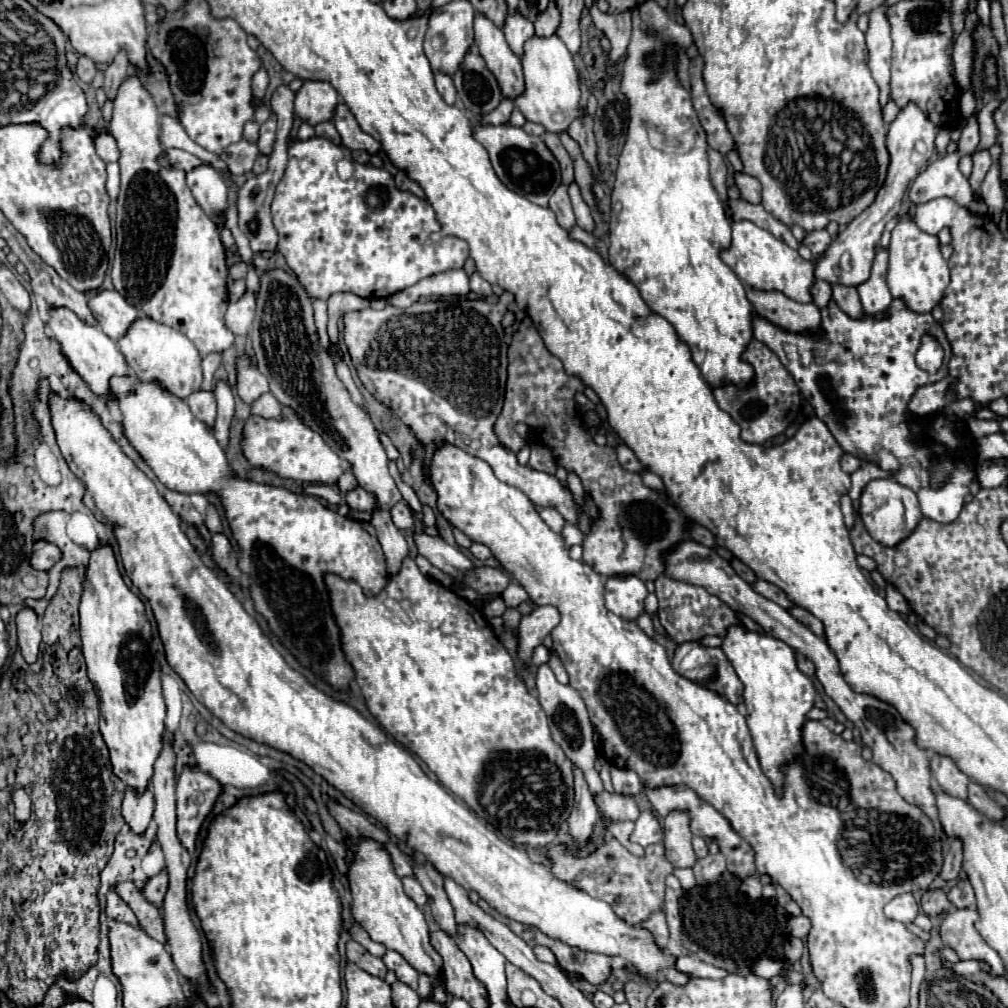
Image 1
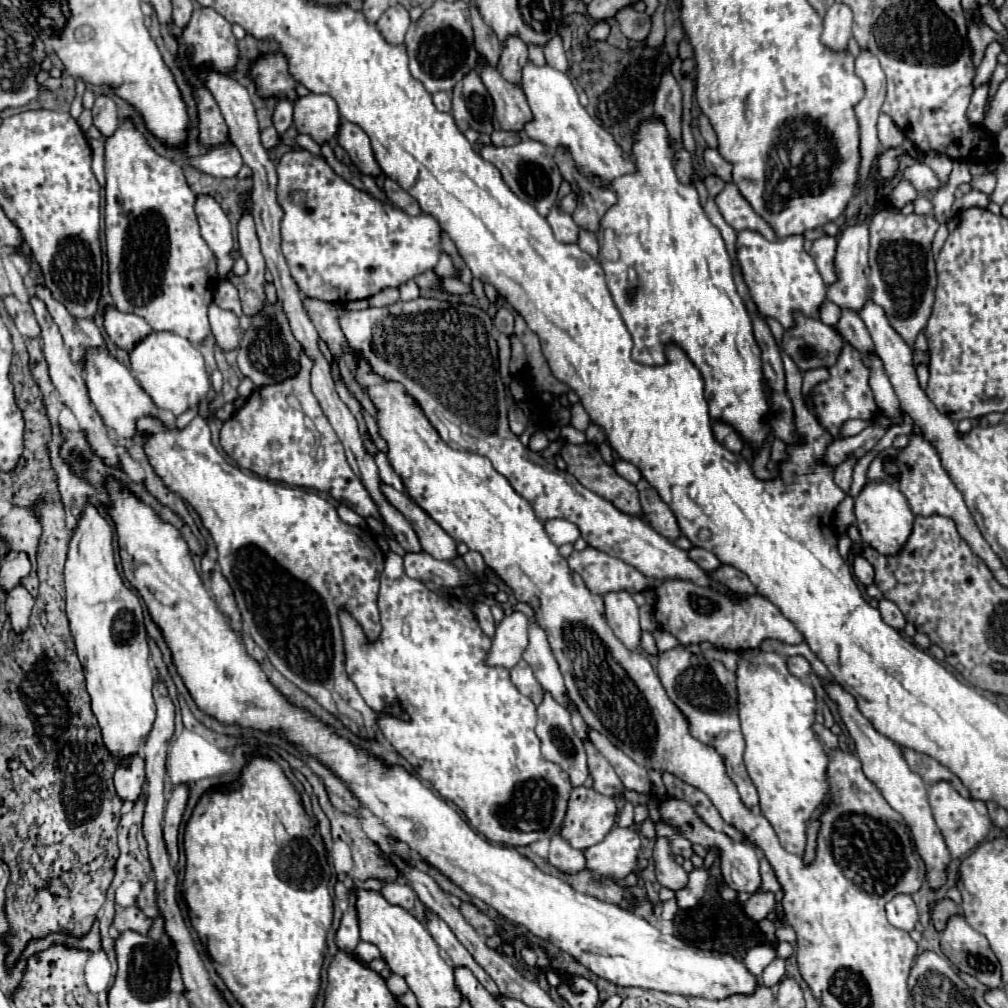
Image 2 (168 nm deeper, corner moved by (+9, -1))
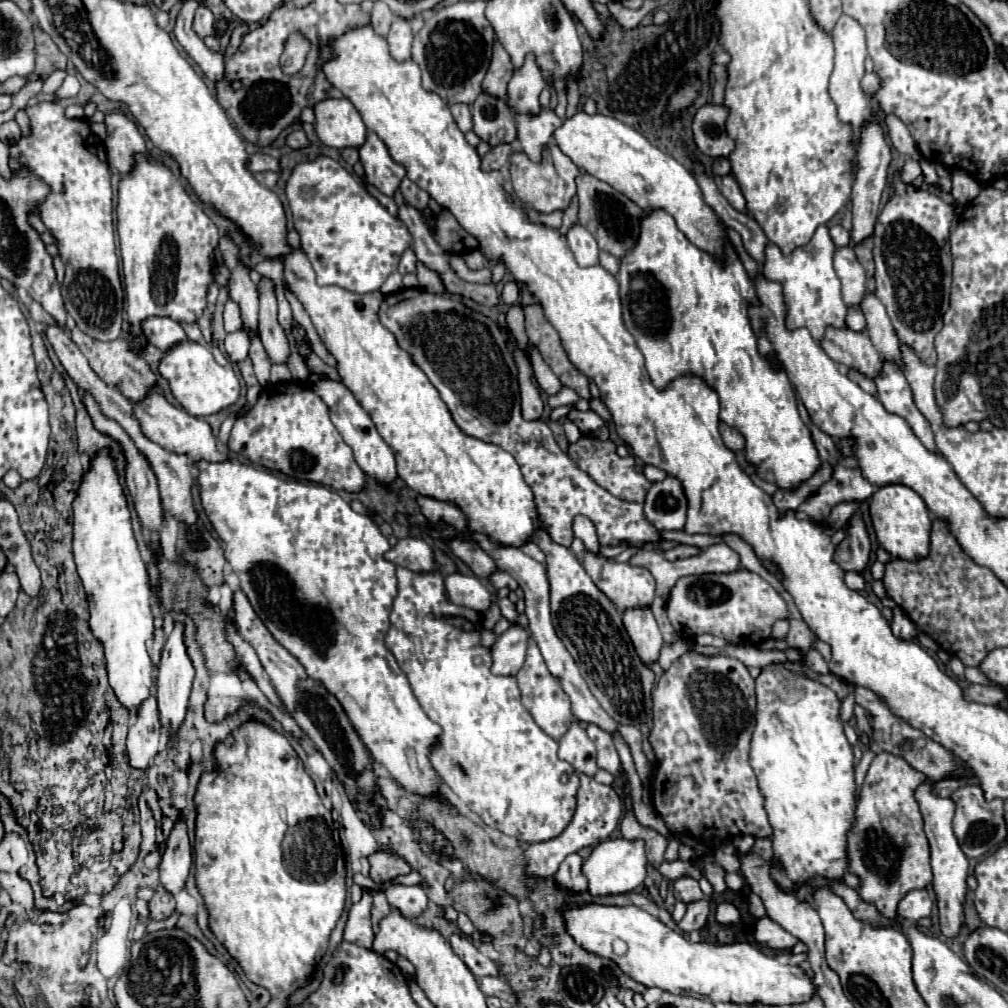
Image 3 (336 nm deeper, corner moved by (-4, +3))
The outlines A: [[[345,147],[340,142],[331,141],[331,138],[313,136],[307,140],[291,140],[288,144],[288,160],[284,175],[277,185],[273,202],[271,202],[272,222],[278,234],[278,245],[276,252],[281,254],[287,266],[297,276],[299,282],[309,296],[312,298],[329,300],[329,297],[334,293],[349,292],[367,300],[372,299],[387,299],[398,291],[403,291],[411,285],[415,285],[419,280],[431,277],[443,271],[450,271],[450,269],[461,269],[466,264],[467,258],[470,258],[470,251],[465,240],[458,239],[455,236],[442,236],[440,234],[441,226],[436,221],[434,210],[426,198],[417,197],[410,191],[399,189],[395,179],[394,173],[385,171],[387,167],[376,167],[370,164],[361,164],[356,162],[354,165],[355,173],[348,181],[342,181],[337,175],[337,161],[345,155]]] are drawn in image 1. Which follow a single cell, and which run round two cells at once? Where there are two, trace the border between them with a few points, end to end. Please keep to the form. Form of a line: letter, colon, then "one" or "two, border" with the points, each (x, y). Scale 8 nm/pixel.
A: one

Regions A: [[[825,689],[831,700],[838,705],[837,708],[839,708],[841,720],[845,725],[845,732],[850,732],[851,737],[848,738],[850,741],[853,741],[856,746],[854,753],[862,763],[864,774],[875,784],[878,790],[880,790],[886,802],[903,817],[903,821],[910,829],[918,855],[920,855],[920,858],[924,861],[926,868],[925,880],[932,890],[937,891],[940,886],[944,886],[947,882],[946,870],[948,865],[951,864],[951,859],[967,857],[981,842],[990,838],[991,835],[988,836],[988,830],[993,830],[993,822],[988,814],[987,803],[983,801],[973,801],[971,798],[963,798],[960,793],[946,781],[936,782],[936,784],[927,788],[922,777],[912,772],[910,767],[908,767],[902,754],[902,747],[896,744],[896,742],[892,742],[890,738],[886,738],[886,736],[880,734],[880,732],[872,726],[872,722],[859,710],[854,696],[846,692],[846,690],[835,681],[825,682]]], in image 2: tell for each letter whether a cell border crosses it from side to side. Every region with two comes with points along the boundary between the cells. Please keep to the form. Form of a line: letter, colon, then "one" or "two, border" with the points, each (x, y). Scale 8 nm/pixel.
A: two, border (928, 788), (927, 800), (935, 824), (940, 830), (951, 858)

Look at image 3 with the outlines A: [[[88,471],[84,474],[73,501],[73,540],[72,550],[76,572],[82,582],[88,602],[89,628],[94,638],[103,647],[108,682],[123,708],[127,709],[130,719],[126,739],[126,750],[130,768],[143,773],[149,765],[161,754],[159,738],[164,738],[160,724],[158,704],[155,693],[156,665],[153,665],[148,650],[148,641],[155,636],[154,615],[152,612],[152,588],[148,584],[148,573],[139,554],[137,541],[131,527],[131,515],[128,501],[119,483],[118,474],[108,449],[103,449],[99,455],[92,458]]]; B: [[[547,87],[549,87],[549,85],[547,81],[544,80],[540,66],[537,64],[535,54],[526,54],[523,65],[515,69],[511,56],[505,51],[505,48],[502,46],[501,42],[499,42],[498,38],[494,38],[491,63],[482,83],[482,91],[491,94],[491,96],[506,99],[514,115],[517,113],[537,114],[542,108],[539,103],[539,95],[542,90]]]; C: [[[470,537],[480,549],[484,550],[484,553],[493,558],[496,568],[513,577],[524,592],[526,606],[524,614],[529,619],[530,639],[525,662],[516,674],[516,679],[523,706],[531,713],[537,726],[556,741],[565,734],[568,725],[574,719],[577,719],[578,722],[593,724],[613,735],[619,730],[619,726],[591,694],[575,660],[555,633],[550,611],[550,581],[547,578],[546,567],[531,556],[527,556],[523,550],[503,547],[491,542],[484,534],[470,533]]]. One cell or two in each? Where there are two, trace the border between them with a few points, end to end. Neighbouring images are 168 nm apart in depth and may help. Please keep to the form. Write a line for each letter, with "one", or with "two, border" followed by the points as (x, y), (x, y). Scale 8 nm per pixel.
A: two, border (154, 690), (140, 704), (135, 715), (131, 718)
B: two, border (515, 69), (507, 83), (506, 98)
C: two, border (530, 639), (536, 644), (548, 671), (558, 681), (560, 688), (568, 697), (574, 718)

